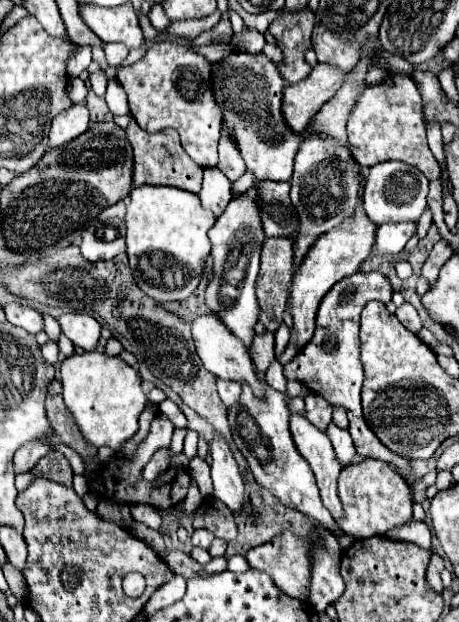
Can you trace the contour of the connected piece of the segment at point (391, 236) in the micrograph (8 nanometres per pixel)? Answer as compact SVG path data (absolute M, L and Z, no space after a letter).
M415 223L381 225L377 229L377 251L379 255L397 255L415 231Z

